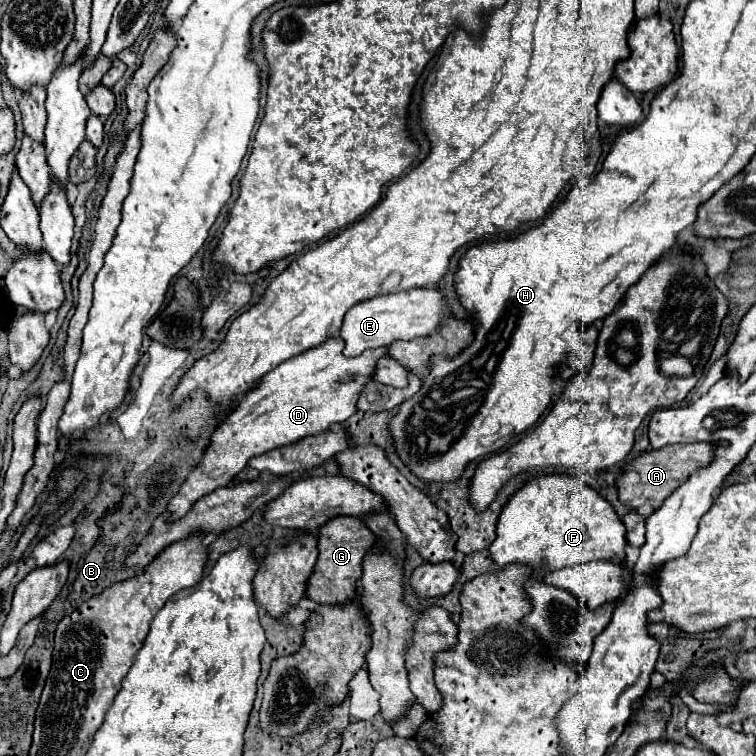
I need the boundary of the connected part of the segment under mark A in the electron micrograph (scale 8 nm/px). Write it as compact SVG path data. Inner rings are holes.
M693 442L693 444L669 444L655 452L645 452L639 458L625 464L623 476L617 480L619 488L619 500L627 506L637 510L645 502L649 502L653 508L659 508L669 494L673 494L679 486L683 486L689 480L689 474L695 474L697 470L709 466L713 462L713 444L711 442Z

